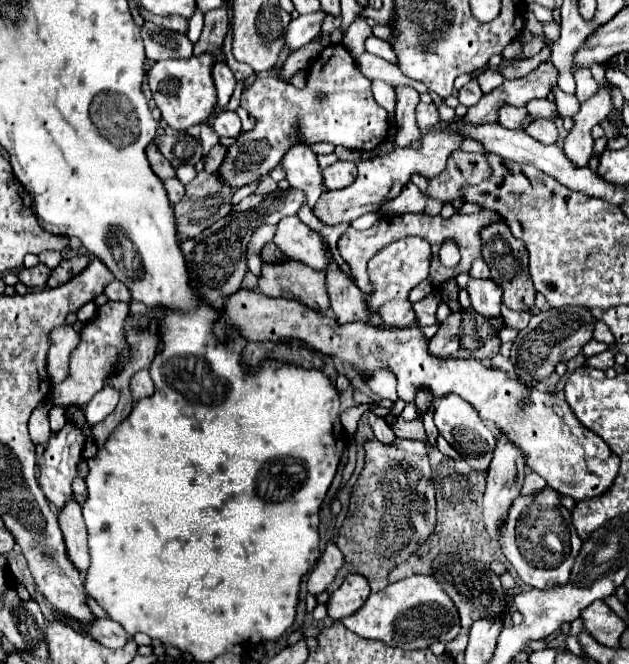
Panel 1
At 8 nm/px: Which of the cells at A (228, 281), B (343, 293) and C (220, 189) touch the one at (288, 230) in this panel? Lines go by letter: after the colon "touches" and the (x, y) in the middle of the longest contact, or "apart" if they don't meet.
A: touches (285, 216)
B: touches (325, 254)
C: apart

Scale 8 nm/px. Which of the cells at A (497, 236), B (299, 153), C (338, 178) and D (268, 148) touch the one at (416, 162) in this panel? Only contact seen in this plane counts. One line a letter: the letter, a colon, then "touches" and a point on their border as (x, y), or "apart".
A: apart
B: touches (318, 199)
C: touches (350, 183)
D: touches (349, 148)

